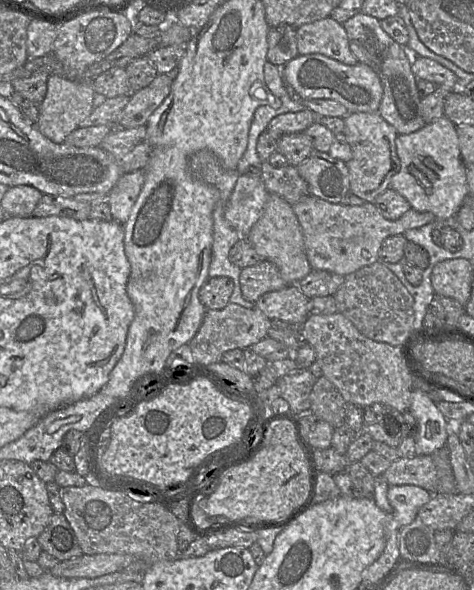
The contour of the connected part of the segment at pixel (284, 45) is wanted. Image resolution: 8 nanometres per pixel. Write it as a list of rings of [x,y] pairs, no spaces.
[[[289,24],[269,27],[267,61],[283,67],[298,55],[296,27]]]

